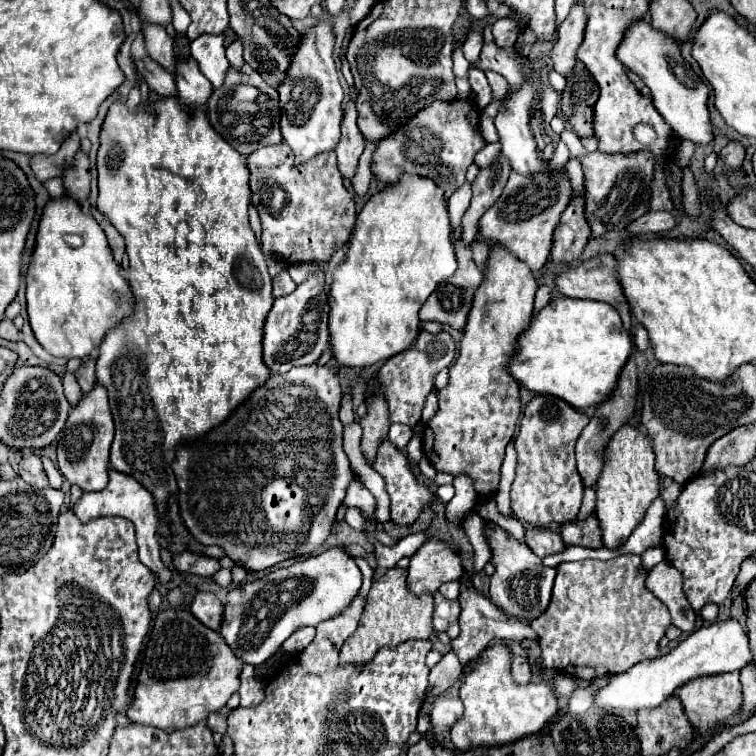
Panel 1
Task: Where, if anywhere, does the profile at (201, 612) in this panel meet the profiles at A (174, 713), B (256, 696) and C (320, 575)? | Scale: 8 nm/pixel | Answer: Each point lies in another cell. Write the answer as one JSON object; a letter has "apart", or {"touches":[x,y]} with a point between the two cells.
{"A":{"touches":[201,621]},"B":"apart","C":{"touches":[222,615]}}

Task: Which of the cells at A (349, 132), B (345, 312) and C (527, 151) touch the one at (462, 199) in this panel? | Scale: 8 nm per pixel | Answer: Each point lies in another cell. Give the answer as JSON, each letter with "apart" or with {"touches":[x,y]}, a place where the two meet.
{"A":"apart","B":{"touches":[448,213]},"C":"apart"}

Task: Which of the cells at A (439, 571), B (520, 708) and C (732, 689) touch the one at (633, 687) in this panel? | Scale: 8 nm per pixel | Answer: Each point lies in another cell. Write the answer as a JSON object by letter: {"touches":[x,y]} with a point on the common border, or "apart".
{"A":"apart","B":"apart","C":{"touches":[705,676]}}

